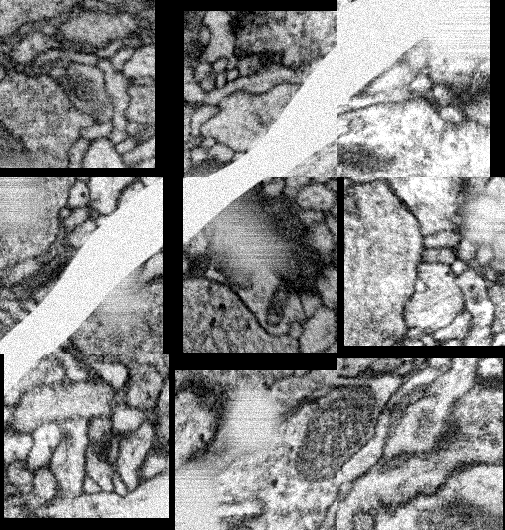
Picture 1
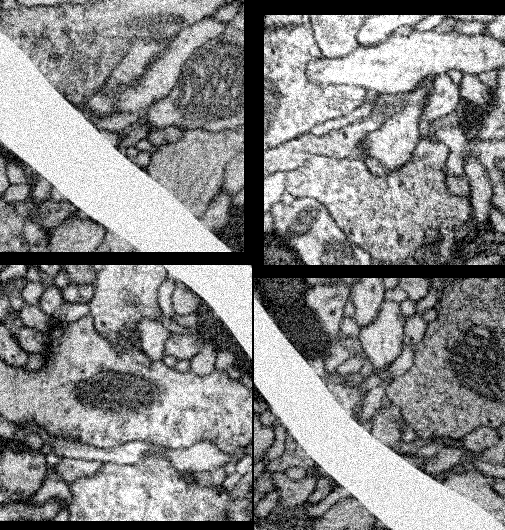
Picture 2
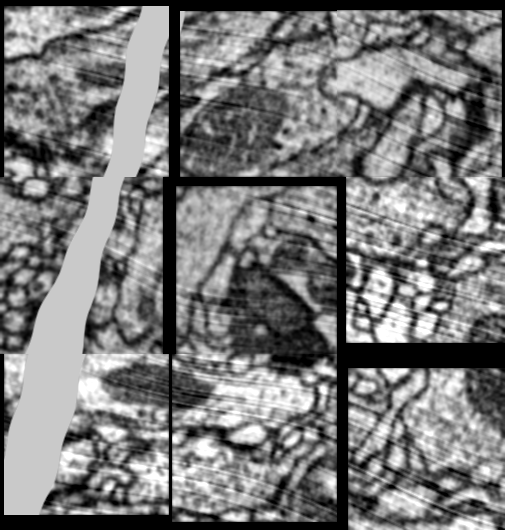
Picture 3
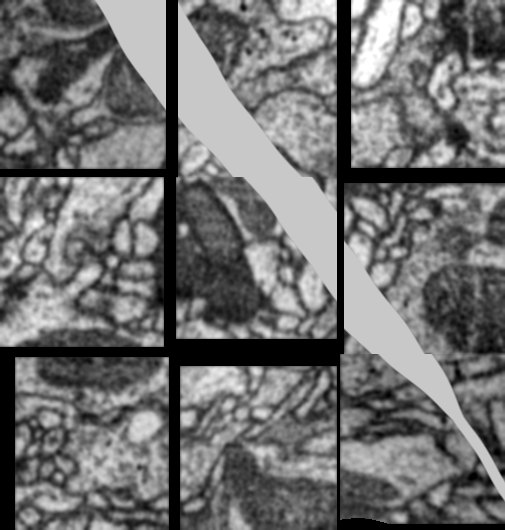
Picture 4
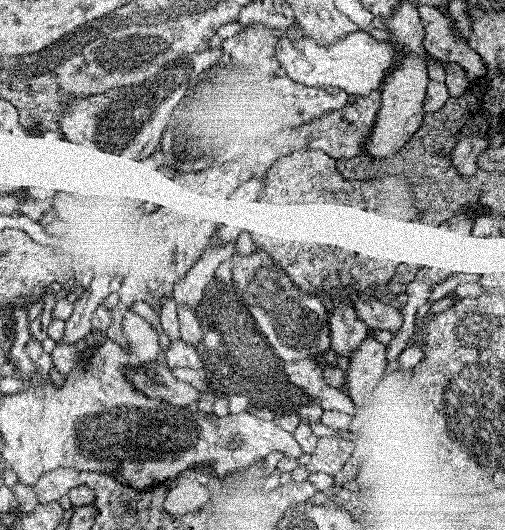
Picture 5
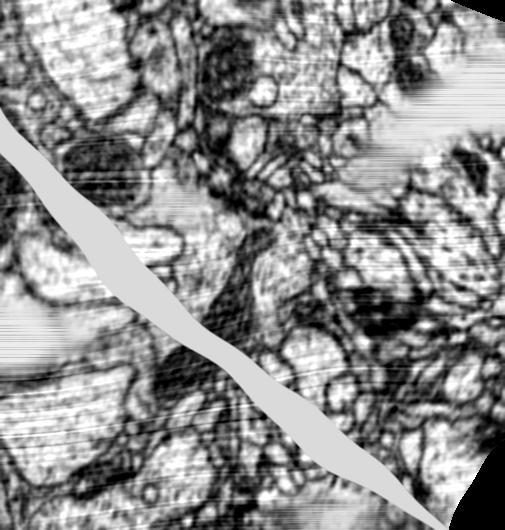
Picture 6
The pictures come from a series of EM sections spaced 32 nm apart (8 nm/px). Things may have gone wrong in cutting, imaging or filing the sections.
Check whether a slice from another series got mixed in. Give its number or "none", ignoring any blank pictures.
6

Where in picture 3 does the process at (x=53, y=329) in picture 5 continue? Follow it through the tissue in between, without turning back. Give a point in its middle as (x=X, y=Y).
(x=18, y=300)

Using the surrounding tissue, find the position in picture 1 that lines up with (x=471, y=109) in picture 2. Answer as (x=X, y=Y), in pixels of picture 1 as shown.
(x=102, y=452)

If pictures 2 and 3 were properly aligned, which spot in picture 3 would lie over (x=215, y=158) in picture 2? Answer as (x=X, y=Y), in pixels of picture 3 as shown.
(x=216, y=218)

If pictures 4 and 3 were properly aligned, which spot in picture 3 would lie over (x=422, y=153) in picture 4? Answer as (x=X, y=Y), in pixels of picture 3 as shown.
(x=457, y=227)

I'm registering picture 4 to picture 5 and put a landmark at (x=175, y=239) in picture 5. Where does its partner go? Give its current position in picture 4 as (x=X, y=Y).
(x=125, y=163)

